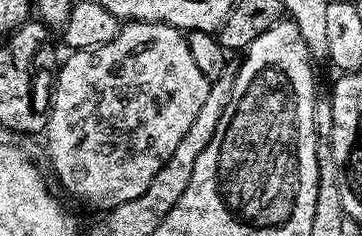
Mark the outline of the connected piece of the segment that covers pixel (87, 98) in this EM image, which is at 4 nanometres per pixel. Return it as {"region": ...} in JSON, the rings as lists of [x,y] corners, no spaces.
{"region":[[[128,21],[120,28],[109,43],[105,43],[96,49],[77,49],[66,54],[67,62],[63,66],[58,66],[57,76],[53,81],[53,96],[51,98],[51,112],[47,115],[47,153],[51,156],[51,165],[55,168],[55,177],[63,184],[63,189],[71,197],[76,197],[79,201],[84,201],[87,205],[92,205],[100,211],[108,211],[117,207],[121,203],[137,199],[143,191],[149,187],[157,171],[165,166],[166,160],[170,158],[177,148],[177,143],[185,136],[185,131],[193,124],[198,111],[208,98],[211,81],[201,75],[201,70],[197,68],[197,63],[193,63],[193,54],[187,46],[186,36],[172,25],[165,24],[164,21]]]}

